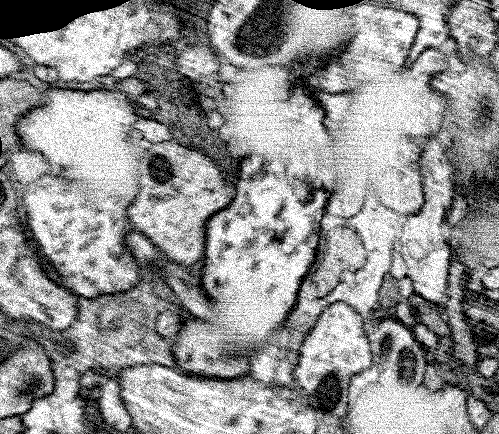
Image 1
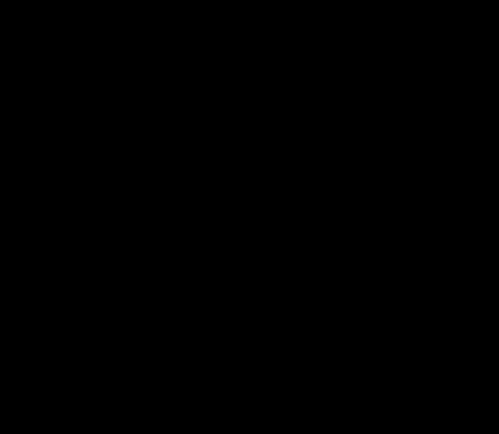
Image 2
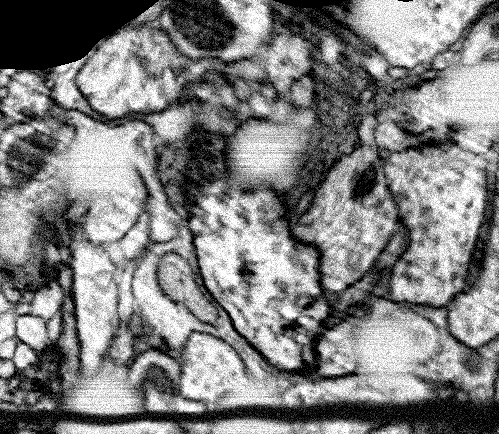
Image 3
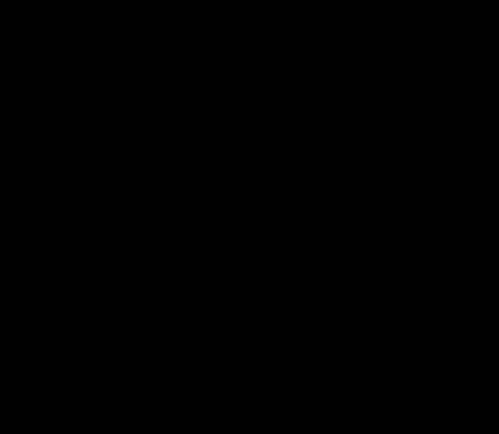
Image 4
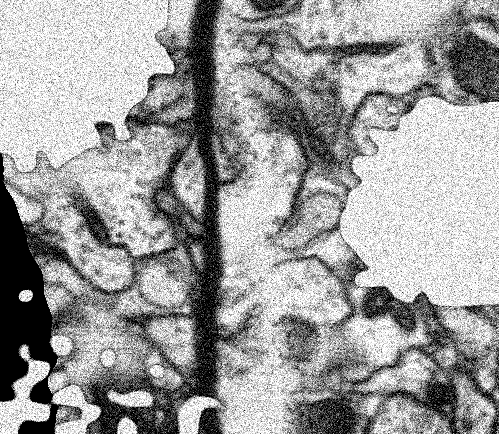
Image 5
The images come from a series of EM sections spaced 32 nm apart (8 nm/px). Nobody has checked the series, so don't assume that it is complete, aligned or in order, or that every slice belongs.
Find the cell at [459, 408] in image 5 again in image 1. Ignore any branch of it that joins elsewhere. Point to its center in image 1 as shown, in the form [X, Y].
[451, 402]

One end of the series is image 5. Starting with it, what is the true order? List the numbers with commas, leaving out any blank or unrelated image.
5, 3, 1

